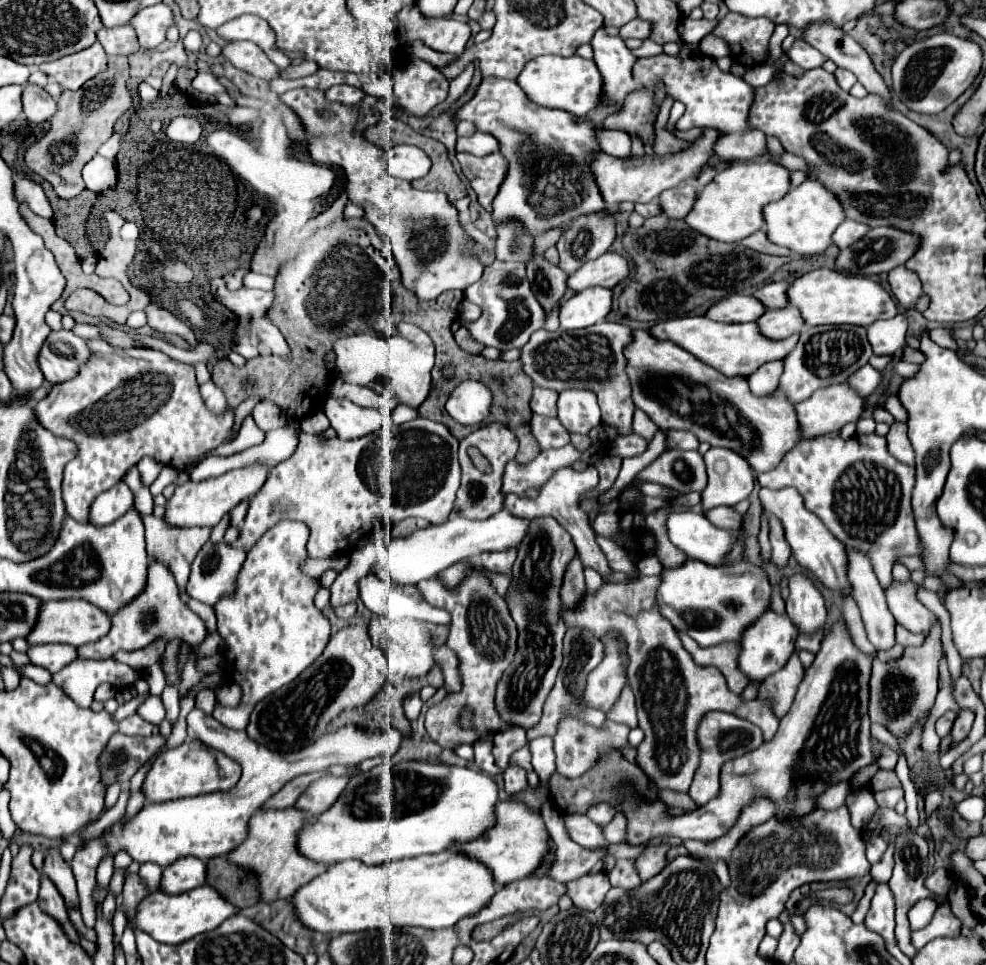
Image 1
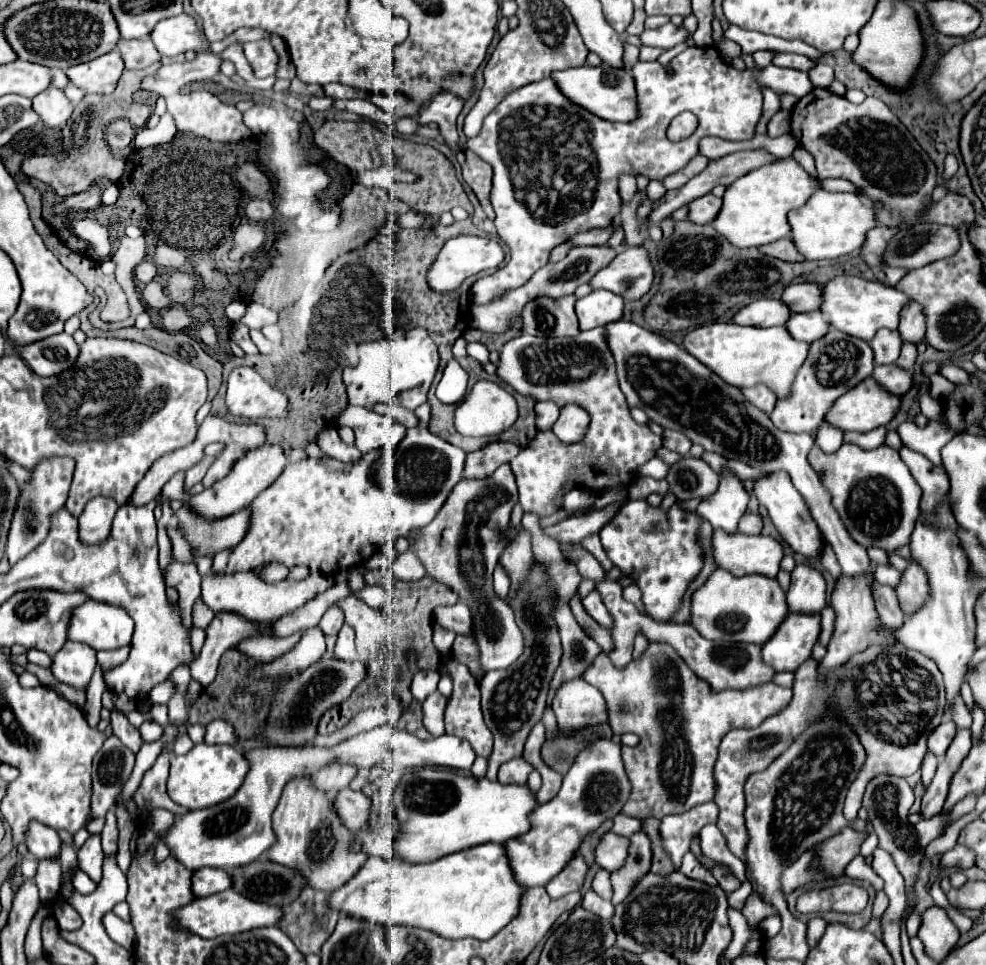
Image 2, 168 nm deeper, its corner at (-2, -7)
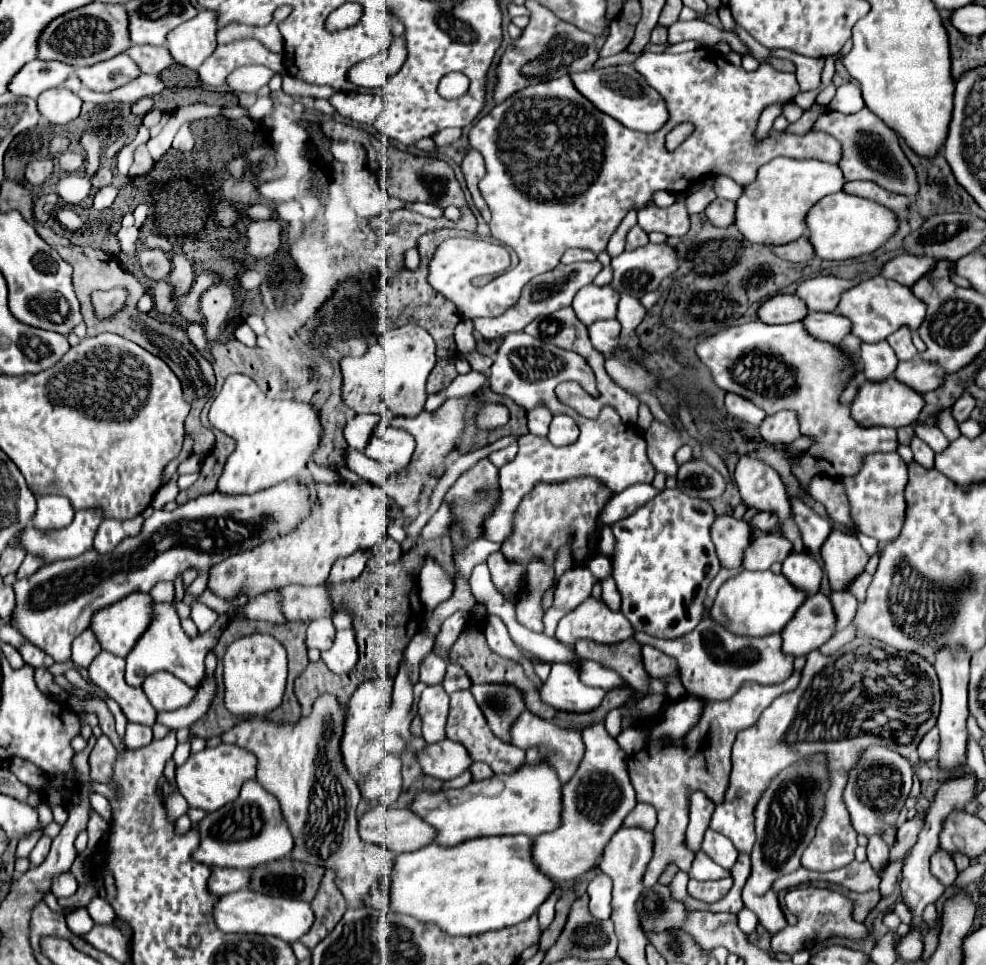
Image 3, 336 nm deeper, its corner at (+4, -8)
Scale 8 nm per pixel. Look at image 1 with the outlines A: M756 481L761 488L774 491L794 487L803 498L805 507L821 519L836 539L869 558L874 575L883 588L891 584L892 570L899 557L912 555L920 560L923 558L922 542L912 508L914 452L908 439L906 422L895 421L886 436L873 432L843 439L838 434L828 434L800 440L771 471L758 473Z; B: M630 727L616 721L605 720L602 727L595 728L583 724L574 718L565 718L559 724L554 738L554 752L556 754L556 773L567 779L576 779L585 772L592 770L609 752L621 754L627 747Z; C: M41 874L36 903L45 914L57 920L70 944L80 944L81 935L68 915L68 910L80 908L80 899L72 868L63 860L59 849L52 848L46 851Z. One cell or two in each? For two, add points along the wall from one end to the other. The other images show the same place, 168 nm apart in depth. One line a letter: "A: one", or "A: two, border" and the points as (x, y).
A: two, border (886, 436), (886, 449), (899, 460), (913, 466)
B: one
C: two, border (42, 876), (45, 876), (53, 884), (68, 909)

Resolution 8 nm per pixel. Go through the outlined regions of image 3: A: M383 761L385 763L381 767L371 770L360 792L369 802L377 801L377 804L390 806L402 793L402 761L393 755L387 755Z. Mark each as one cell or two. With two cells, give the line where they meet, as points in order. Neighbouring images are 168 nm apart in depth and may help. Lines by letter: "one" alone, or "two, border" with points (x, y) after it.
A: one

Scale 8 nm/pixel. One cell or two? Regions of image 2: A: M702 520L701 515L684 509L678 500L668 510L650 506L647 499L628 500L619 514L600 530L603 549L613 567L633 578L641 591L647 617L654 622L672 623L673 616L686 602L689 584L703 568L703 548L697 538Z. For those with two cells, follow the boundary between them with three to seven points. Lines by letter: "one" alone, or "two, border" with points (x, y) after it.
A: one

